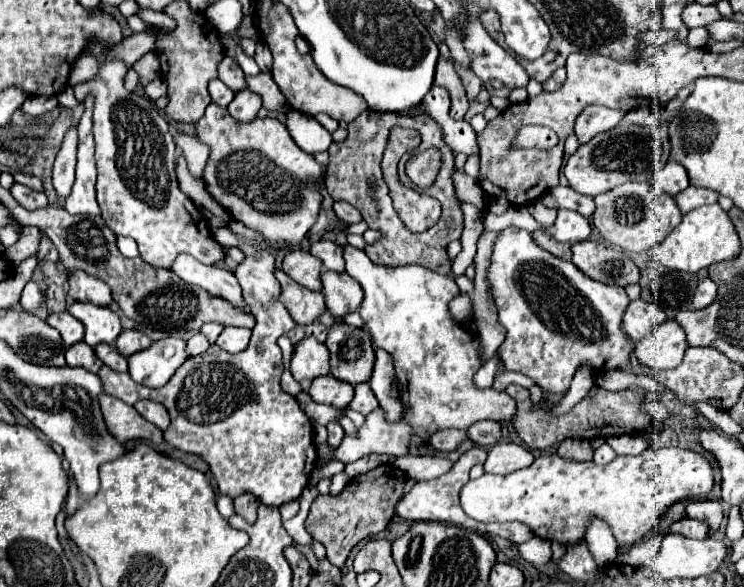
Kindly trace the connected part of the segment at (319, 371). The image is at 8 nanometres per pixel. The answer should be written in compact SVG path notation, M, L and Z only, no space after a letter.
M305 337L295 345L291 357L291 375L299 383L309 383L315 377L329 373L329 351L315 337Z

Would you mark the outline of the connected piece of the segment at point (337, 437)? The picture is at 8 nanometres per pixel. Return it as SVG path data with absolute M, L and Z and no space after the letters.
M329 421L329 423L327 423L327 431L329 431L327 445L329 445L331 449L337 449L339 443L341 443L341 439L343 439L343 429L341 429L341 425L339 425L337 421Z

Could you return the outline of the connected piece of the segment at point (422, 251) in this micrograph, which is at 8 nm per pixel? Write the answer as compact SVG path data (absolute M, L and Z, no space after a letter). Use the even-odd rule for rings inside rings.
M363 111L361 117L349 123L347 127L347 139L341 143L331 143L329 147L329 167L325 175L325 187L329 185L329 195L335 201L347 201L357 207L357 211L363 215L363 221L369 225L369 229L379 229L381 239L375 241L373 245L365 247L365 253L369 259L377 265L423 265L429 267L435 273L449 275L451 273L451 261L447 257L447 245L455 239L459 239L463 231L463 211L461 205L457 205L455 191L453 191L453 179L449 175L453 173L453 151L449 151L441 139L441 127L429 119L429 115L419 115L419 117L397 117L395 113L377 113L377 111ZM393 125L399 127L411 127L421 133L421 145L425 147L437 147L441 149L443 155L443 165L439 171L439 177L433 187L429 189L419 189L419 193L431 195L441 203L441 217L435 227L423 231L423 233L413 233L409 231L403 221L397 217L391 197L389 197L389 187L383 179L381 171L381 159L383 151L387 147L389 131Z

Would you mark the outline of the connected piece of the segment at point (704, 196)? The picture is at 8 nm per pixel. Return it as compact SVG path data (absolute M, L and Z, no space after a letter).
M687 187L685 191L681 191L675 201L679 205L679 209L683 213L689 213L701 205L709 205L709 203L717 203L717 193L709 191L709 189L697 189L697 187Z

